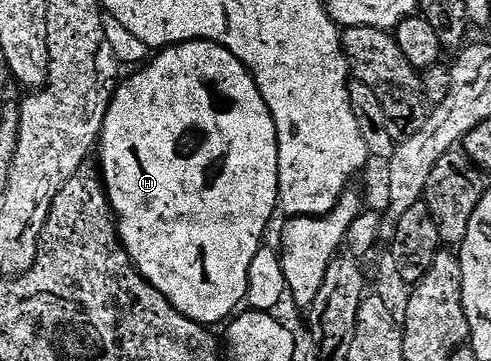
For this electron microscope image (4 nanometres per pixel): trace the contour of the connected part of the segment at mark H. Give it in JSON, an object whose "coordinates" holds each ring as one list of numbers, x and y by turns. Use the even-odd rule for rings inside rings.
{"coordinates":[[193,39,191,43,175,43,173,47,163,47,158,55,145,65,139,66,131,79,123,78,117,84,114,98,102,122,102,133,96,144,96,155,102,158,100,174,106,184,106,196,110,199,110,209,118,224,118,236,122,239,128,257,134,268,157,289,184,317,203,325,221,324,229,320,243,306,246,290,249,288,249,265,260,246,258,235,266,231,274,210,279,210,278,202,278,138,272,113,260,97,260,89,251,77,250,70,240,62,228,48,212,43,208,39]]}

